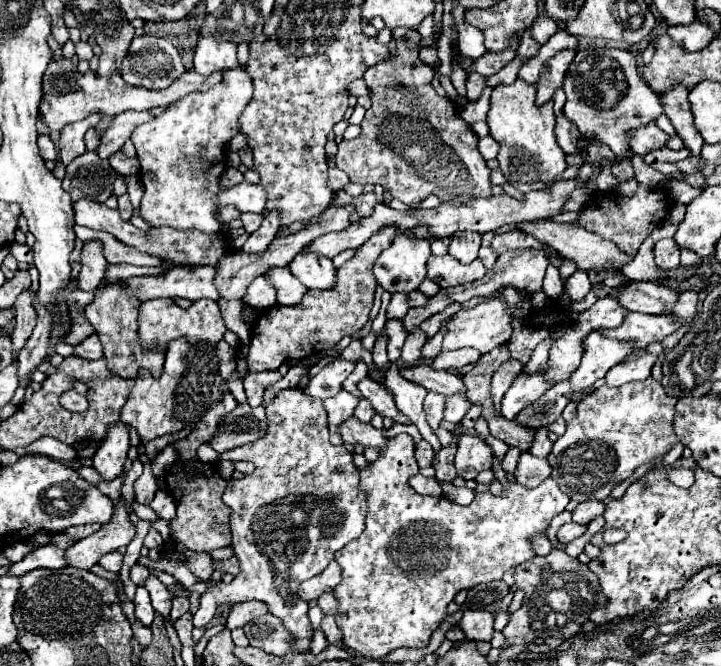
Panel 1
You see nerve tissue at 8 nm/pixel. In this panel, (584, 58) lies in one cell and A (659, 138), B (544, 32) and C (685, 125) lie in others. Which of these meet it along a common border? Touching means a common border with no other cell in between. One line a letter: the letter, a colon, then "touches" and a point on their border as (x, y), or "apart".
A: touches (635, 128)
B: apart
C: touches (661, 103)

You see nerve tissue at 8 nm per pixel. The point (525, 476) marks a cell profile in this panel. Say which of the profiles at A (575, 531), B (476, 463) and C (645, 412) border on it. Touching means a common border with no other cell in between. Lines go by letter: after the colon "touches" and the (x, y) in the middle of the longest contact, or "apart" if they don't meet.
A: apart
B: apart
C: touches (550, 466)

